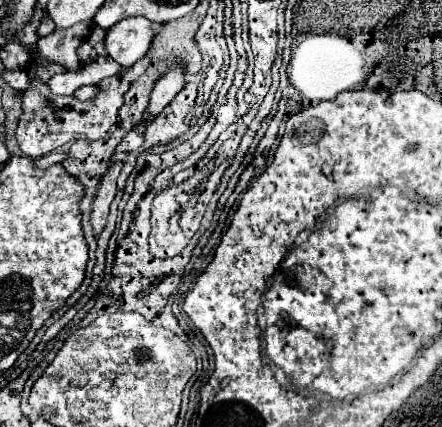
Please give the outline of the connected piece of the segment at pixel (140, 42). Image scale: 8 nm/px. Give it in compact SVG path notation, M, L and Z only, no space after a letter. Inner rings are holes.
M133 16L111 26L103 44L109 58L113 58L123 68L129 68L147 54L153 36L155 30L151 28L151 22L143 16Z

